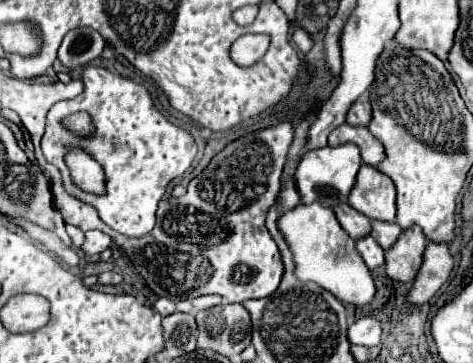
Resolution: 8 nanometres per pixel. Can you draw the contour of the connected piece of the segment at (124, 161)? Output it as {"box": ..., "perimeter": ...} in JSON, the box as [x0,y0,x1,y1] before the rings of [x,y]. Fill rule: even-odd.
{"box":[42,67,196,237],"perimeter":[[[86,67],[82,81],[84,81],[82,95],[70,101],[58,101],[50,107],[46,115],[46,133],[42,137],[42,153],[48,163],[60,169],[66,191],[85,203],[94,205],[100,219],[108,227],[128,237],[142,237],[154,227],[154,213],[158,201],[166,191],[166,185],[174,177],[182,175],[194,161],[196,141],[188,129],[170,123],[154,107],[152,97],[144,85],[138,85],[122,75],[114,75],[102,67]],[[66,107],[72,107],[72,113],[86,111],[92,117],[98,135],[80,139],[68,133],[66,129],[60,129],[60,119],[66,115]],[[64,137],[66,137],[66,147],[64,147]],[[70,149],[88,151],[102,165],[106,175],[104,195],[84,193],[80,187],[76,187],[64,161]]]}

